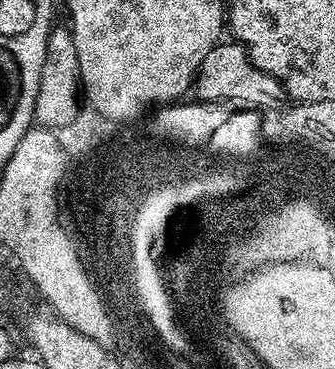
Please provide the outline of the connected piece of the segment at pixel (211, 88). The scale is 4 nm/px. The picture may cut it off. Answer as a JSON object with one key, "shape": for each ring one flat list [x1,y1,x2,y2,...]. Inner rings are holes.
{"shape":[[237,41,219,42,217,47,204,57,202,68,194,77,192,84,192,95,195,100,203,104,212,103,235,103,233,106,248,111,265,112,274,109,284,99,284,88,277,79,273,79,268,73,264,73,252,62,247,48],[280,102,280,103,278,103]]}

